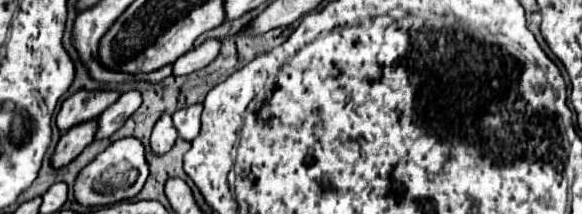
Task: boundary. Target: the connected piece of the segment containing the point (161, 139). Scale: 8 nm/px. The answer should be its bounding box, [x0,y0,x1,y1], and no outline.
[151,113,177,155]

